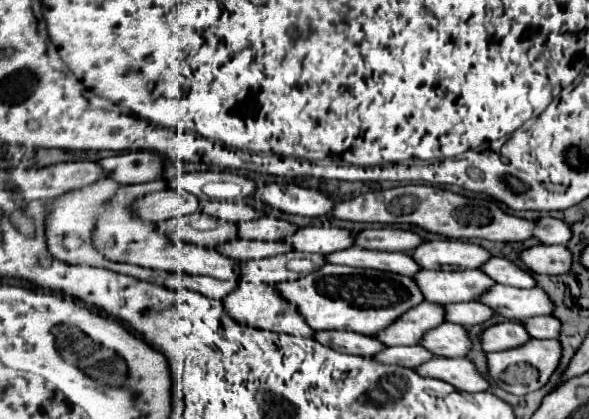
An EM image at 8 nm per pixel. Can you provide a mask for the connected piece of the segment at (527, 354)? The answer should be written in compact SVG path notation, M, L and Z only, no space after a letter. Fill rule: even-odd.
M528 340L524 346L516 346L516 350L502 350L502 352L488 352L486 364L488 364L488 382L510 392L516 396L524 396L540 386L546 384L546 380L552 376L552 372L558 366L560 360L560 344L556 340Z

